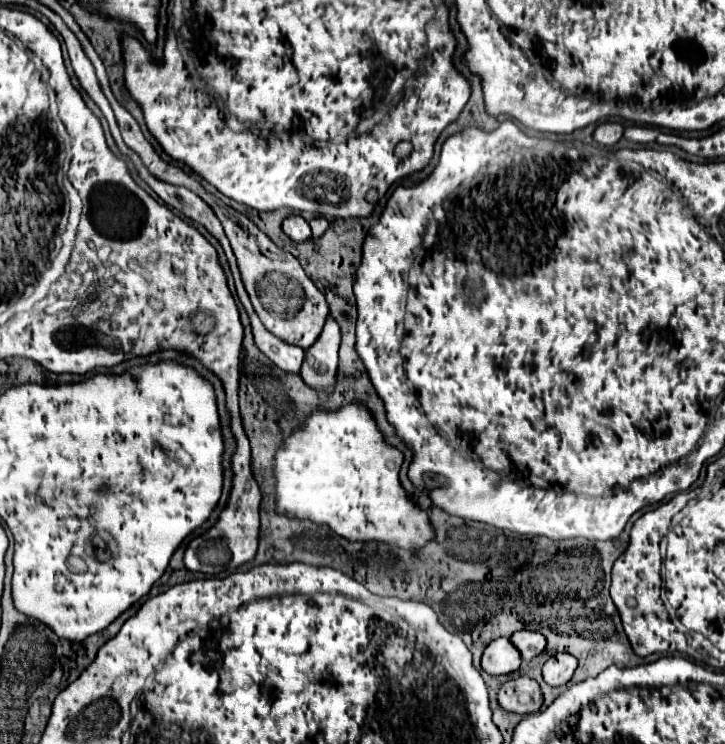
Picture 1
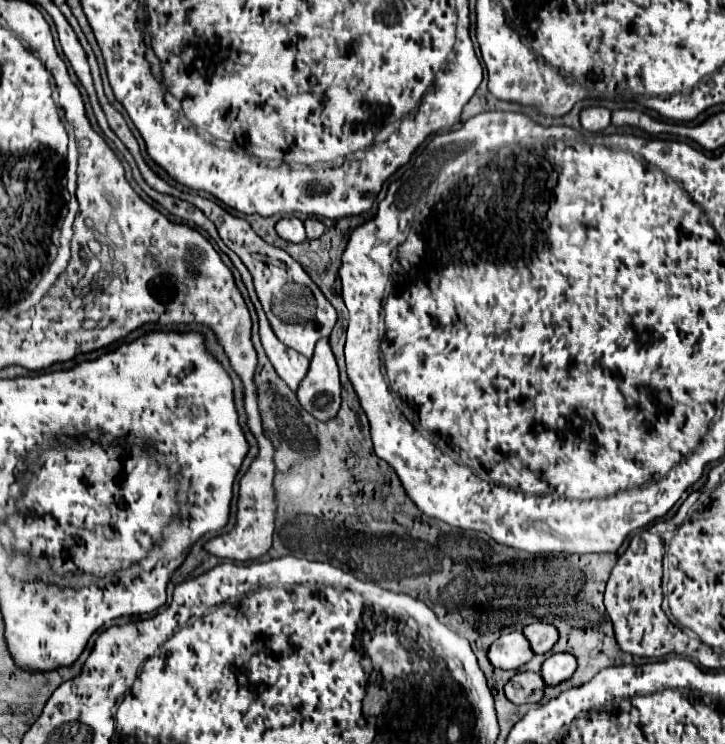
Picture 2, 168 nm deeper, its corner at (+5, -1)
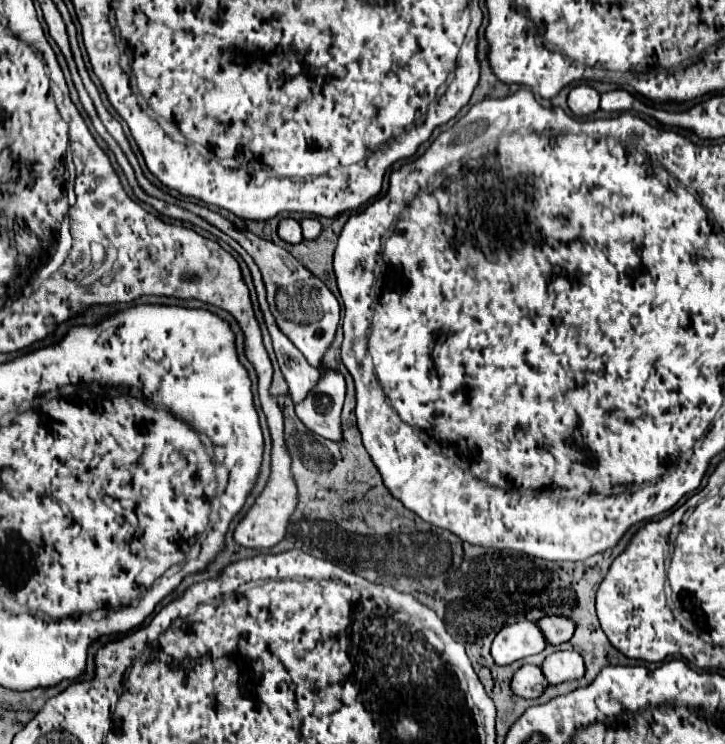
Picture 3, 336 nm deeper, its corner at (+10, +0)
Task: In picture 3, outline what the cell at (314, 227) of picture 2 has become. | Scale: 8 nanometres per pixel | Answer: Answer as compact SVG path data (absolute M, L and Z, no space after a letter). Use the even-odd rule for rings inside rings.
M302 219L302 233L304 233L304 239L316 239L322 231L322 225L318 223L318 219Z

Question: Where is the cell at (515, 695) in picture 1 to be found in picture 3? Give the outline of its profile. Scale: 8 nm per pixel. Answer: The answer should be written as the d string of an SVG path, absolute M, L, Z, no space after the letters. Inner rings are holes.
M522 665L514 673L510 687L512 687L514 695L518 695L518 697L538 699L544 693L544 689L548 687L548 683L546 683L540 667L536 667L536 665Z

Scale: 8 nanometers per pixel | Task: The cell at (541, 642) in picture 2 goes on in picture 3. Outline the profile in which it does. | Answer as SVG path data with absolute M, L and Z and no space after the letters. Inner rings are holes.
M542 617L540 621L536 621L536 625L540 627L548 645L560 645L574 633L574 623L570 623L570 619L566 617Z

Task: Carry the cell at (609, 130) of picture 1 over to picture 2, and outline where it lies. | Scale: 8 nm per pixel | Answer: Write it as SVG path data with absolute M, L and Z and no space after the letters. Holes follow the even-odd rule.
M587 106L579 112L581 126L589 132L601 132L611 124L611 112L603 106Z

